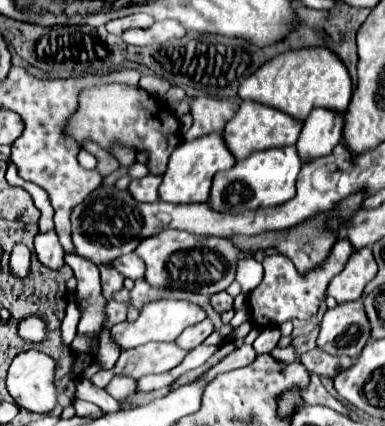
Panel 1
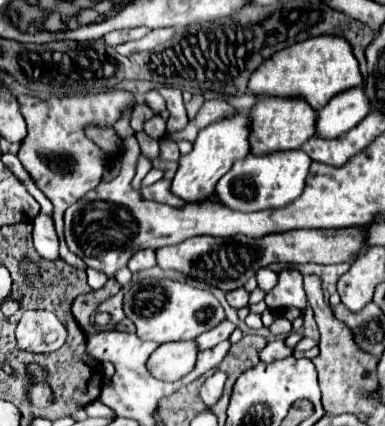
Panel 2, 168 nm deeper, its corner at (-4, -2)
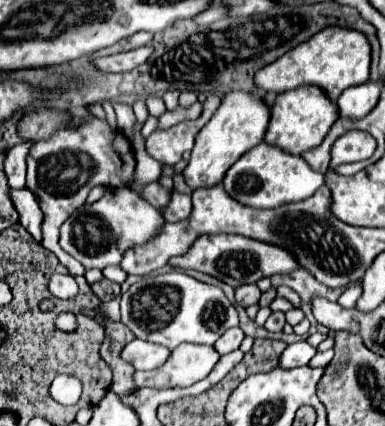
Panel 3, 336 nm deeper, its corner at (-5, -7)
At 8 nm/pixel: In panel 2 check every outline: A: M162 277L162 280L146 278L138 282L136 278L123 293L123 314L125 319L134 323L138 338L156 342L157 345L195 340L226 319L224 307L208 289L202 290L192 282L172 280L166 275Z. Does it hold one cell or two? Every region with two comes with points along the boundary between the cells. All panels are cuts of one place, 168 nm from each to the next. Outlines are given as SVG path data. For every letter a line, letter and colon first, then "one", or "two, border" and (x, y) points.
A: one

